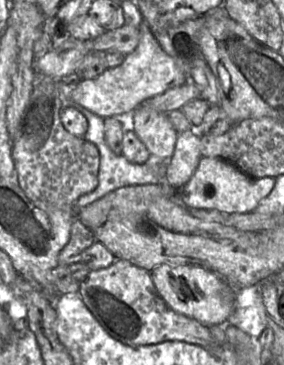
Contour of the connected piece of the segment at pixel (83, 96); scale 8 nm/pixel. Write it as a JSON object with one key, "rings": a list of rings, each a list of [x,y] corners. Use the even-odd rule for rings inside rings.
{"rings":[[[142,21],[138,28],[139,44],[134,51],[125,55],[120,65],[107,68],[95,78],[81,80],[75,86],[58,81],[58,90],[66,103],[74,102],[103,119],[118,118],[132,113],[147,99],[181,86],[189,80],[189,76],[159,45],[147,23]]]}

